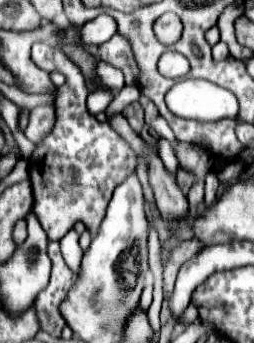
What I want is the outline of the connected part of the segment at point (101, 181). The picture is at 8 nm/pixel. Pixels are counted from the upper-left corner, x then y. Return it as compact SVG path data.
M48 43L32 45L32 61L44 71L60 71L66 75L66 85L56 95L55 123L50 133L34 147L30 157L30 183L34 191L34 213L50 241L60 241L74 223L82 221L90 235L98 233L106 205L114 187L136 169L136 153L110 123L96 121L87 111L88 90L81 69L62 51Z

